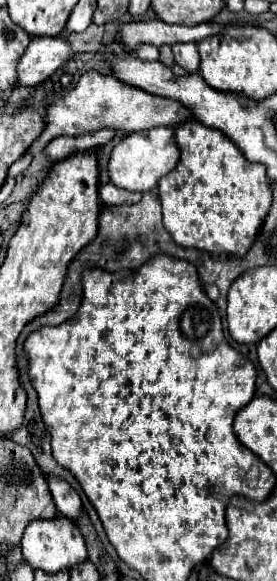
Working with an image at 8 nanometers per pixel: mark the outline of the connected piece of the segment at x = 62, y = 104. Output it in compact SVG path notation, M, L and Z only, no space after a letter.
M87 71L85 75L81 75L81 81L67 95L61 97L55 93L47 95L45 109L47 109L47 129L28 149L33 156L43 151L47 143L59 135L77 137L83 133L93 133L103 127L113 127L115 131L133 133L161 125L175 127L179 123L193 119L191 109L185 107L183 103L145 93L143 89L121 85L121 81L117 81L113 75L101 75L97 71Z

